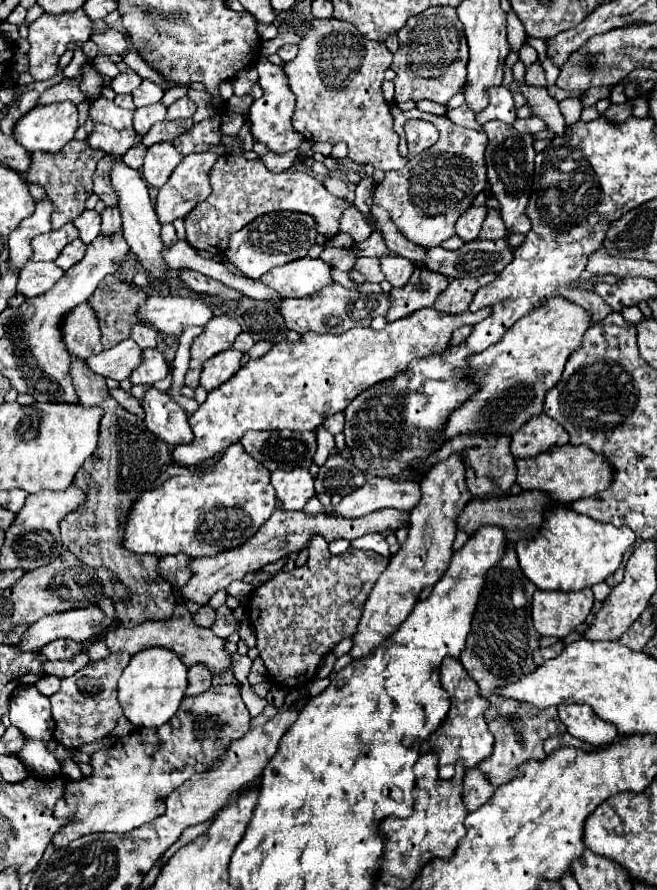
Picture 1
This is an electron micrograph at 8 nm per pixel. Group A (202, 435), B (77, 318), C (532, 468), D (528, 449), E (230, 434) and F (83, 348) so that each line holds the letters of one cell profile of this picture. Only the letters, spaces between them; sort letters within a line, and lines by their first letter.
A E
B F
C
D

